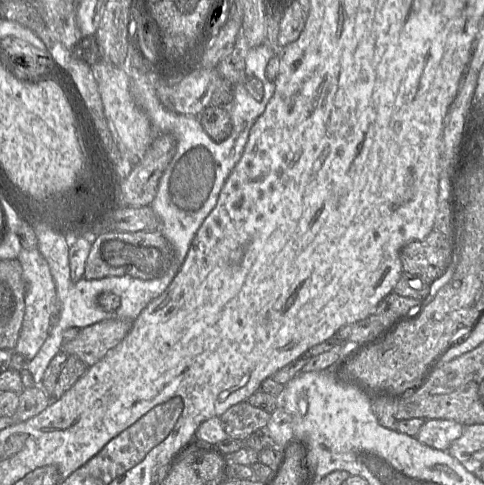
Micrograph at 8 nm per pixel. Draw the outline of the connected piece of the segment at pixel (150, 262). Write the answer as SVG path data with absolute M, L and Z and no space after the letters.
M159 230L119 232L103 231L93 241L86 260L84 279L95 280L105 277L132 277L151 280L162 277L170 269L175 251Z

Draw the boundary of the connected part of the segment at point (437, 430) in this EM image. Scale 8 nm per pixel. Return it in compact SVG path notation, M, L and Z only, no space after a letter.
M425 420L416 435L417 440L440 451L448 451L450 445L463 433L464 426L453 420Z

